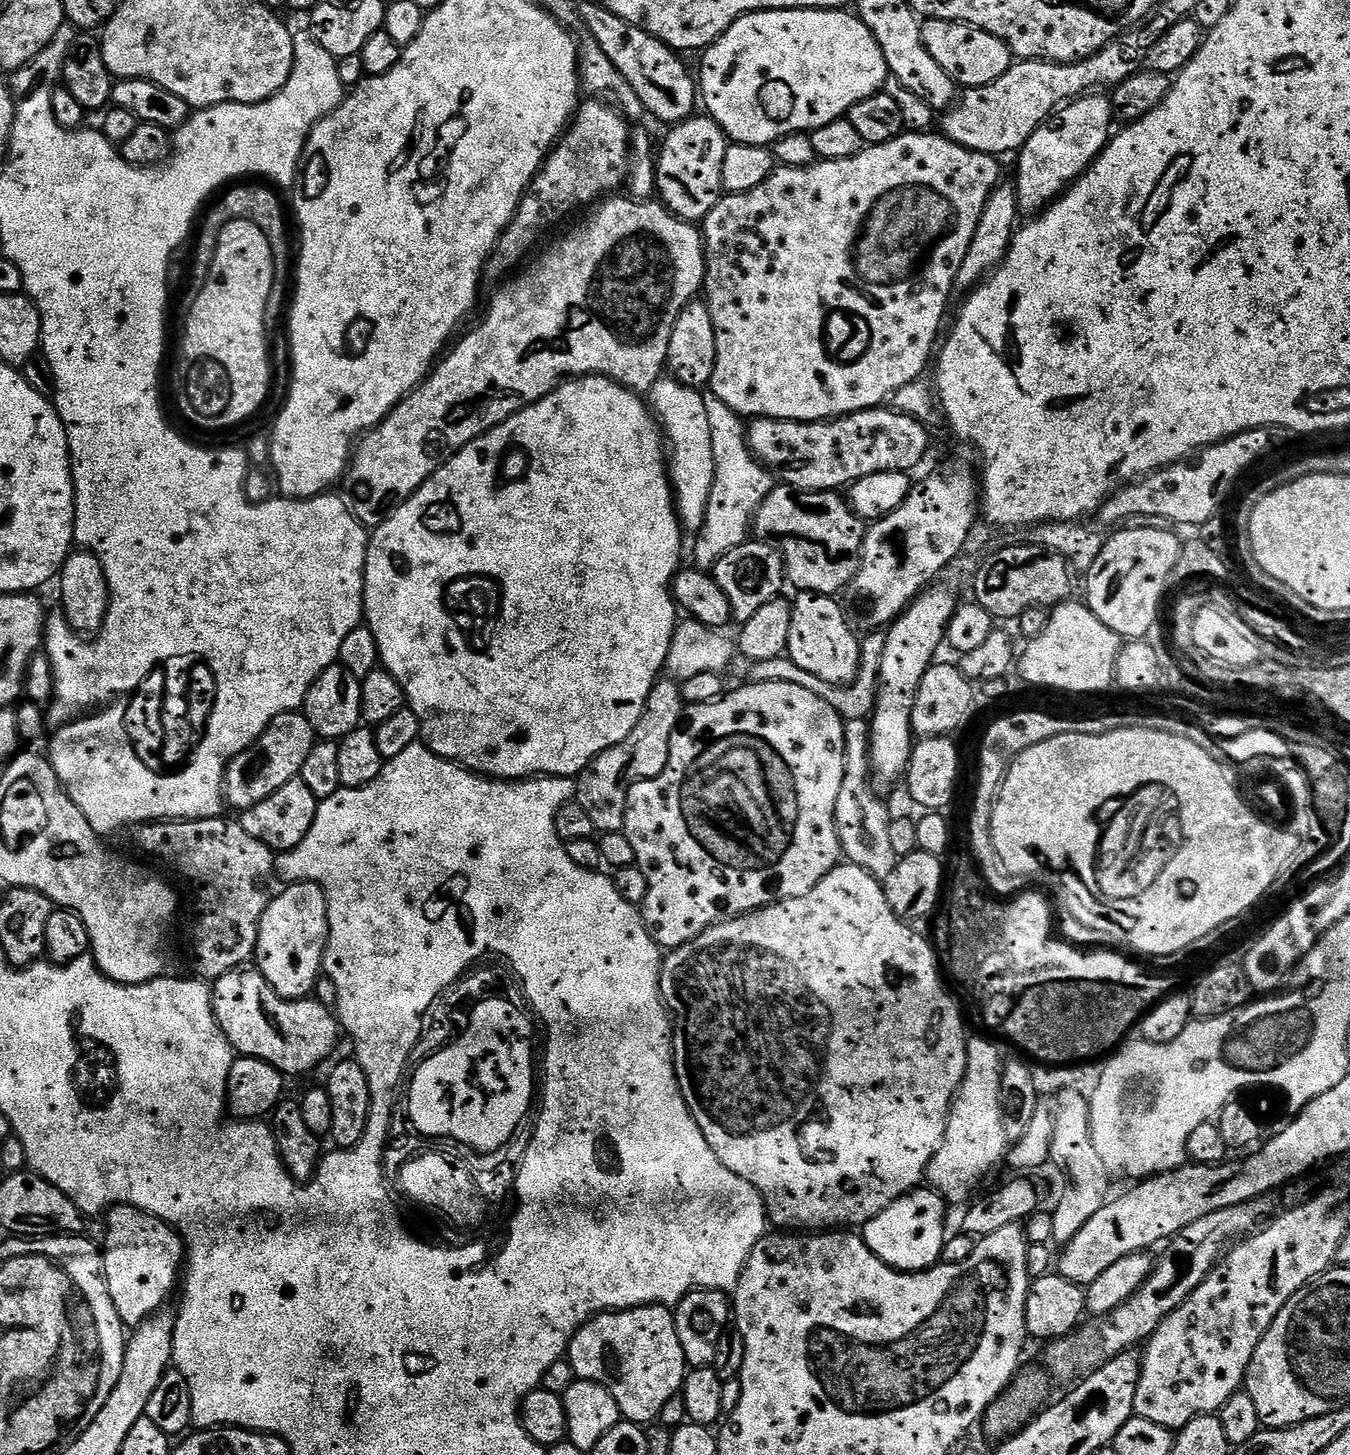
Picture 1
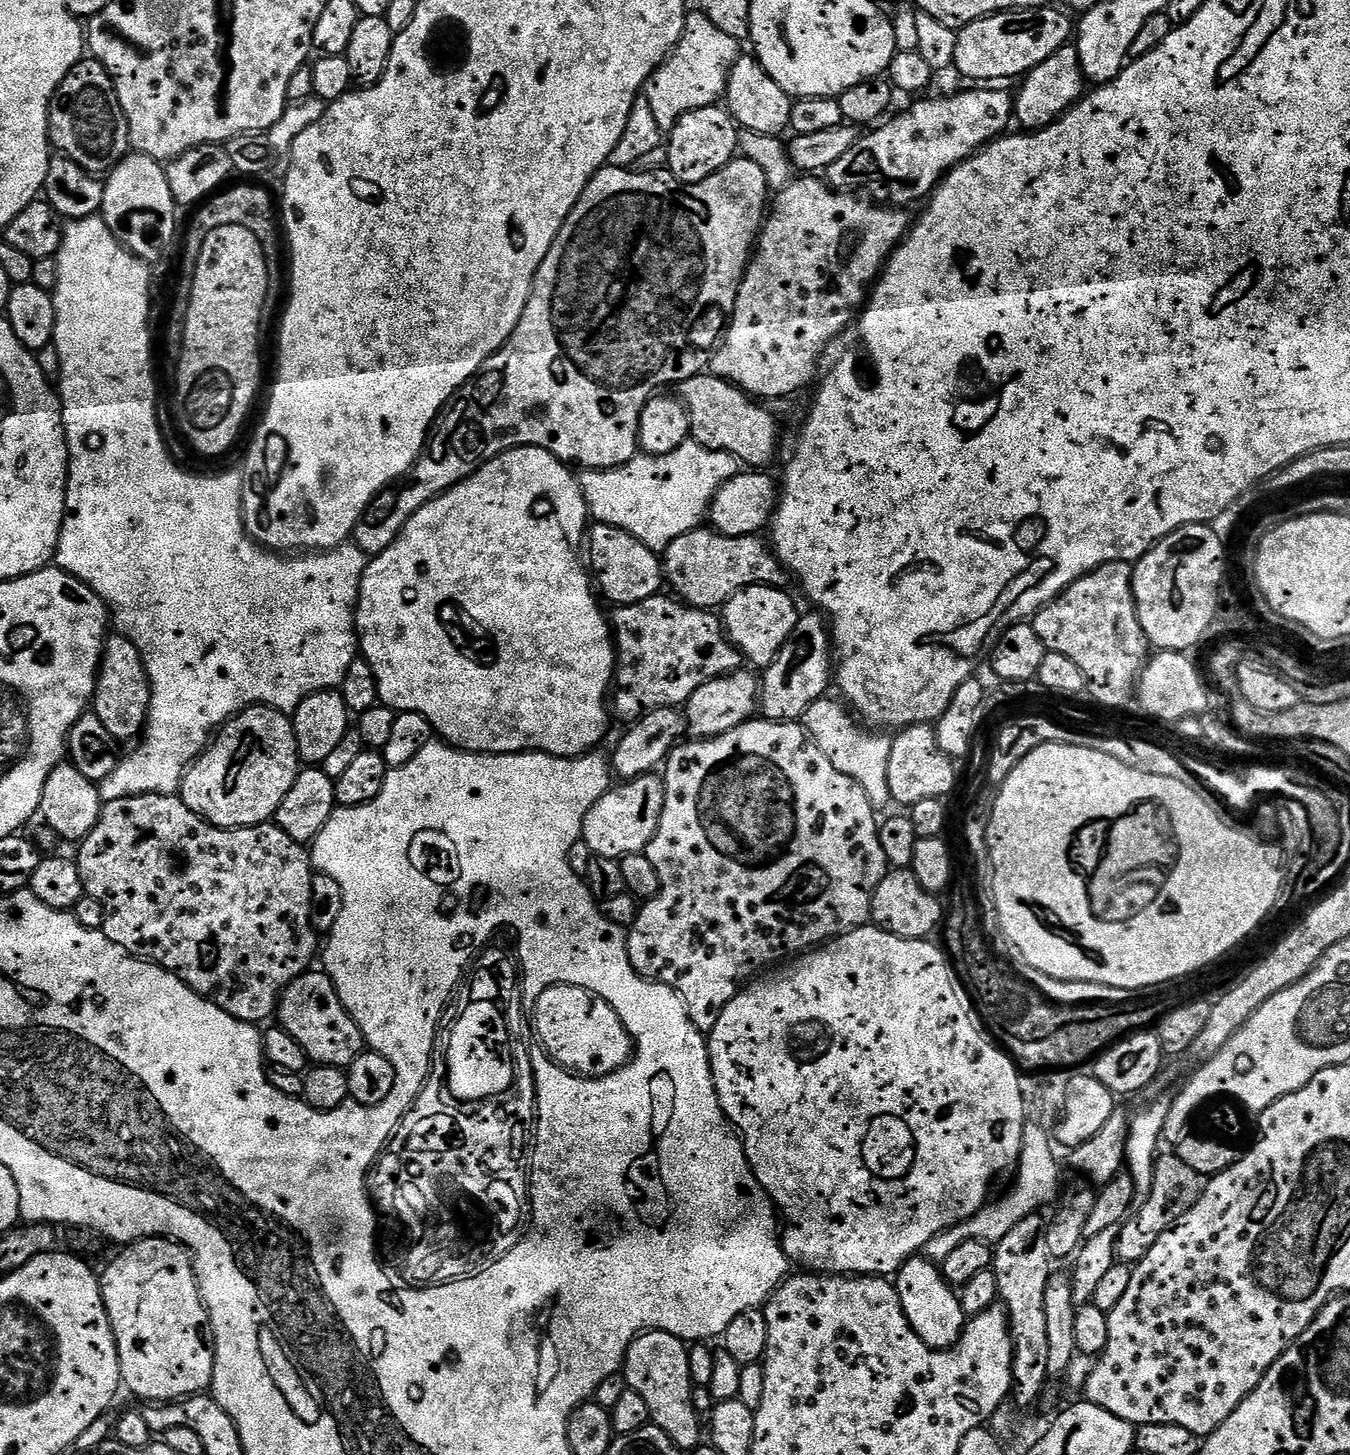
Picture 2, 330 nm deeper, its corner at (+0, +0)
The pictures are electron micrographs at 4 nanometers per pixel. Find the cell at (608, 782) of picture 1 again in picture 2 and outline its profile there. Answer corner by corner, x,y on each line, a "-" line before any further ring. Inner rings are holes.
659,775
636,776
617,783
586,814
583,839
592,855
621,860
635,852
644,852
658,830
664,805
664,782

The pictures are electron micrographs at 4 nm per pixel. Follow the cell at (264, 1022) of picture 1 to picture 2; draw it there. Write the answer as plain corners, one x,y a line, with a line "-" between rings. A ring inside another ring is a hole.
323,970
304,972
280,993
278,1024
306,1050
313,1065
325,1064
346,1070
366,1048
362,1030
354,1018
350,1018
346,1006
342,1006
334,982

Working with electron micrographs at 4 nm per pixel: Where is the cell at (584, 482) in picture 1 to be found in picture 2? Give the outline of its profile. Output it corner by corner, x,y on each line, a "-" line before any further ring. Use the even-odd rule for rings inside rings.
531,446
512,448
488,460
470,478
426,502
426,506
406,522
399,538
385,552
369,559
360,583
360,600
356,604
356,631
359,651
374,670
380,703
385,708
393,708
397,713
422,714
439,735
440,732
444,735
441,737
447,743
465,752
545,752
551,756
582,756
597,747
596,743
608,732
610,708
606,701
616,674
616,650
609,617
600,609
594,581
581,556
590,517
579,479
574,472
572,476
572,472
569,465
546,450

